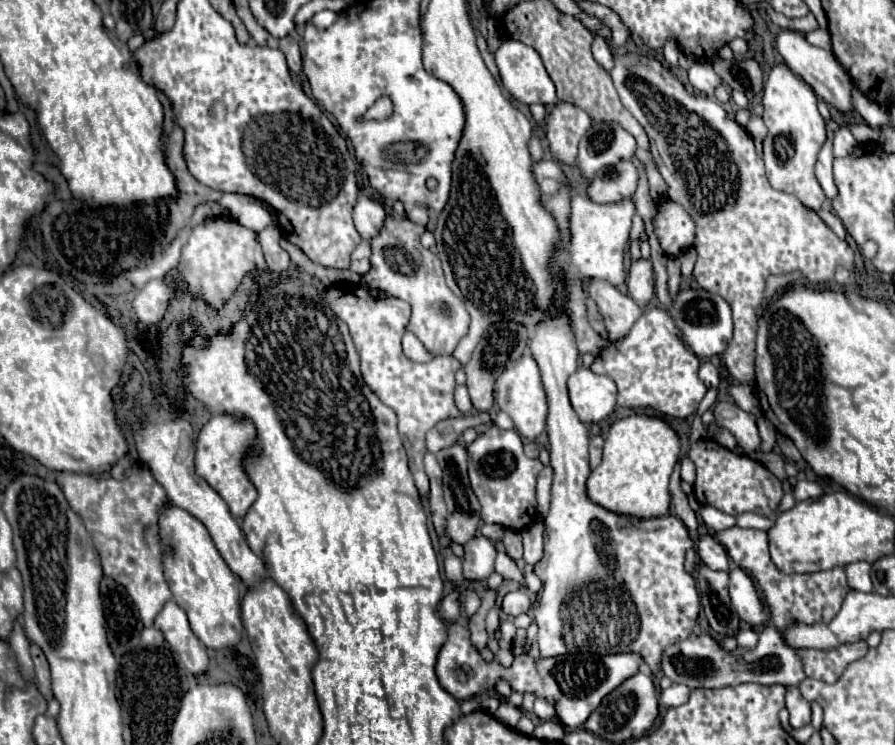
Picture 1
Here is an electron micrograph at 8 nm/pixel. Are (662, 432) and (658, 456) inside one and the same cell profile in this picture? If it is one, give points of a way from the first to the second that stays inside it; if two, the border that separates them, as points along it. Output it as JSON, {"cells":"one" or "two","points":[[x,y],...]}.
{"cells":"one","points":[[658,444]]}

